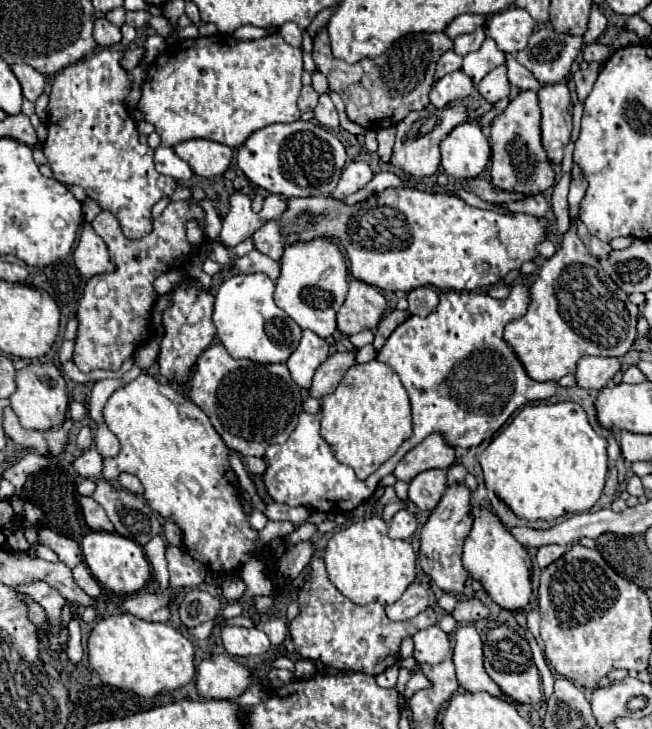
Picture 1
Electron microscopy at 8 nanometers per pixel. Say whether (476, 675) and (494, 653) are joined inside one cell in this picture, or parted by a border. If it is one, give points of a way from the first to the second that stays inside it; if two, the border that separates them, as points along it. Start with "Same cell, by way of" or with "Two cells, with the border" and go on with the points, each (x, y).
Two cells, with the border (483, 638), (483, 663), (488, 676), (498, 684), (502, 692), (505, 692), (516, 702), (523, 704), (527, 709)

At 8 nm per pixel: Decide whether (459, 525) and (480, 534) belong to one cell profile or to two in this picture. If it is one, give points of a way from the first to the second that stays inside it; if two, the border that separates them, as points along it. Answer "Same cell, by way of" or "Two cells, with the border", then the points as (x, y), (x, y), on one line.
Two cells, with the border (470, 579), (469, 572), (464, 568), (462, 556), (465, 539), (468, 537), (473, 526), (474, 504)

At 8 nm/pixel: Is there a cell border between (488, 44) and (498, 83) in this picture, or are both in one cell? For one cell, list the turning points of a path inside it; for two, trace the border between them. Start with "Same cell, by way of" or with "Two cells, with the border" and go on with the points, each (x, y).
Two cells, with the border (475, 83), (481, 82), (482, 78), (485, 78), (486, 74), (490, 73), (490, 70), (494, 70), (494, 68), (497, 68), (498, 66), (505, 65)

